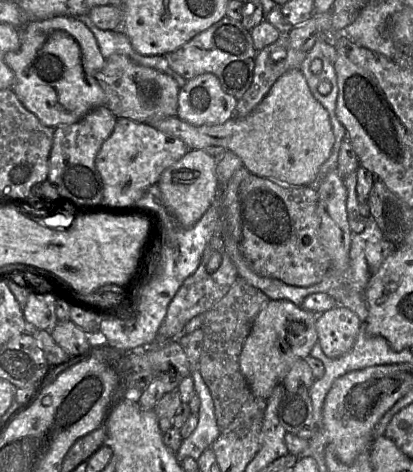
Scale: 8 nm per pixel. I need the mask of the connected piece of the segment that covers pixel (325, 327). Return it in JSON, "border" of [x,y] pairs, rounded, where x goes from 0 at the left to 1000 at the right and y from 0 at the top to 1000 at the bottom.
{"border":[[[814,646],[770,665],[770,727],[797,758],[818,758],[847,744],[877,695],[869,672],[847,655]]]}

